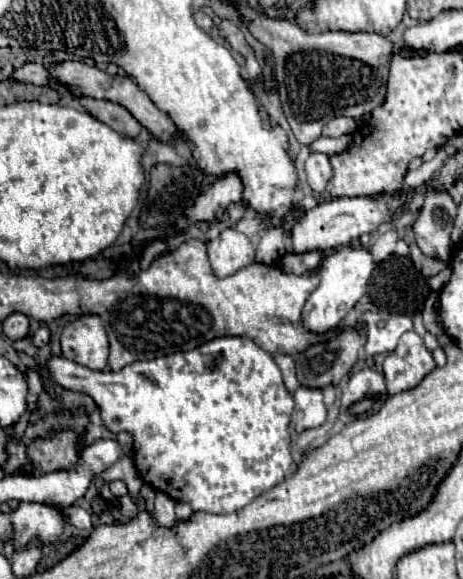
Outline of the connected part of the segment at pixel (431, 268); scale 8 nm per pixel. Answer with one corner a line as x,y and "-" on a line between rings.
411,244
409,248
411,248
411,260
413,260
415,268
417,268
425,278
431,278
431,276
439,274
443,268
447,268
447,264
445,264
443,260
423,254
423,252
419,250
419,246
417,246
417,244

